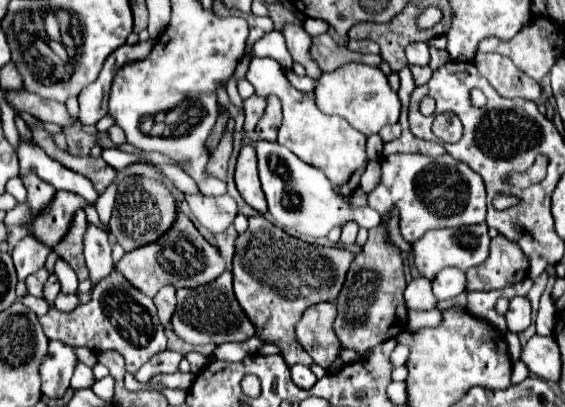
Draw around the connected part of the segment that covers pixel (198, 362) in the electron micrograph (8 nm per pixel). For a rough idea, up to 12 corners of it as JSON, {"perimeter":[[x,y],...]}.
{"perimeter":[[188,352],[190,372],[194,376],[210,362],[210,358]]}

